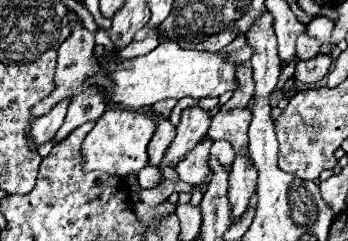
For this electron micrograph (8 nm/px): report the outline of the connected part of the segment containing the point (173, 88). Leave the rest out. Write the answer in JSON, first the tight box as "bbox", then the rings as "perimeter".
{"bbox":[94,28,240,108],"perimeter":[[[98,28],[94,34],[95,43],[104,46],[102,66],[114,80],[116,88],[114,92],[108,92],[108,100],[114,104],[122,104],[128,108],[144,108],[152,106],[154,102],[164,100],[164,98],[184,98],[192,96],[196,100],[206,98],[206,96],[220,96],[224,92],[236,92],[240,82],[236,76],[238,64],[228,60],[226,52],[202,52],[202,50],[186,50],[180,48],[178,42],[168,40],[158,44],[152,52],[127,60],[116,60],[116,54],[107,63],[106,56],[114,50],[114,44],[109,34]]]}

